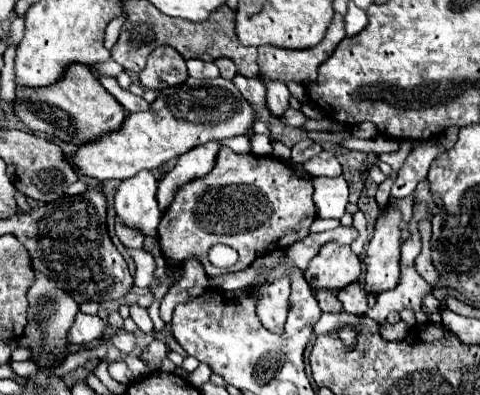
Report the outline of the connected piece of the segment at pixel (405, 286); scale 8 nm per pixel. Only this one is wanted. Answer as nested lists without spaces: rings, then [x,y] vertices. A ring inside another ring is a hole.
[[[415,203],[415,207],[413,207],[413,219],[411,219],[411,225],[409,225],[411,239],[401,245],[401,281],[399,281],[399,285],[393,291],[385,291],[385,293],[381,293],[377,297],[377,305],[373,309],[367,309],[367,317],[375,319],[375,321],[383,321],[391,311],[411,309],[415,313],[415,325],[425,325],[427,323],[427,315],[423,313],[421,307],[423,307],[423,297],[431,295],[433,293],[433,287],[429,283],[425,283],[421,279],[421,275],[415,271],[415,267],[413,267],[413,261],[415,261],[415,257],[421,251],[421,239],[419,239],[419,233],[417,233],[417,221],[423,219],[427,213],[429,213],[429,209],[425,207],[425,203]]]

